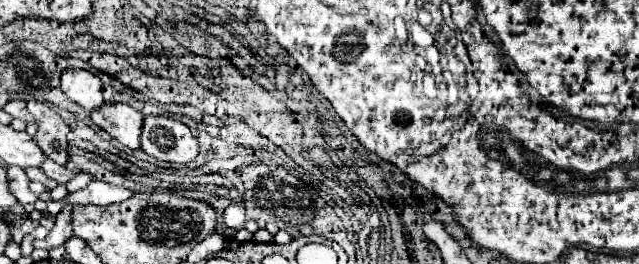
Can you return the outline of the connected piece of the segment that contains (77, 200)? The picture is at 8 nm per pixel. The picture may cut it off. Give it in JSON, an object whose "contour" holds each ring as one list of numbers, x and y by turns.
{"contour":[[91,181,85,189,79,189,75,193,67,193,61,201,47,199,47,211,57,215,65,207,79,207,79,205,109,205,109,203,121,203,123,199,135,195,129,189,115,187,103,181]]}

